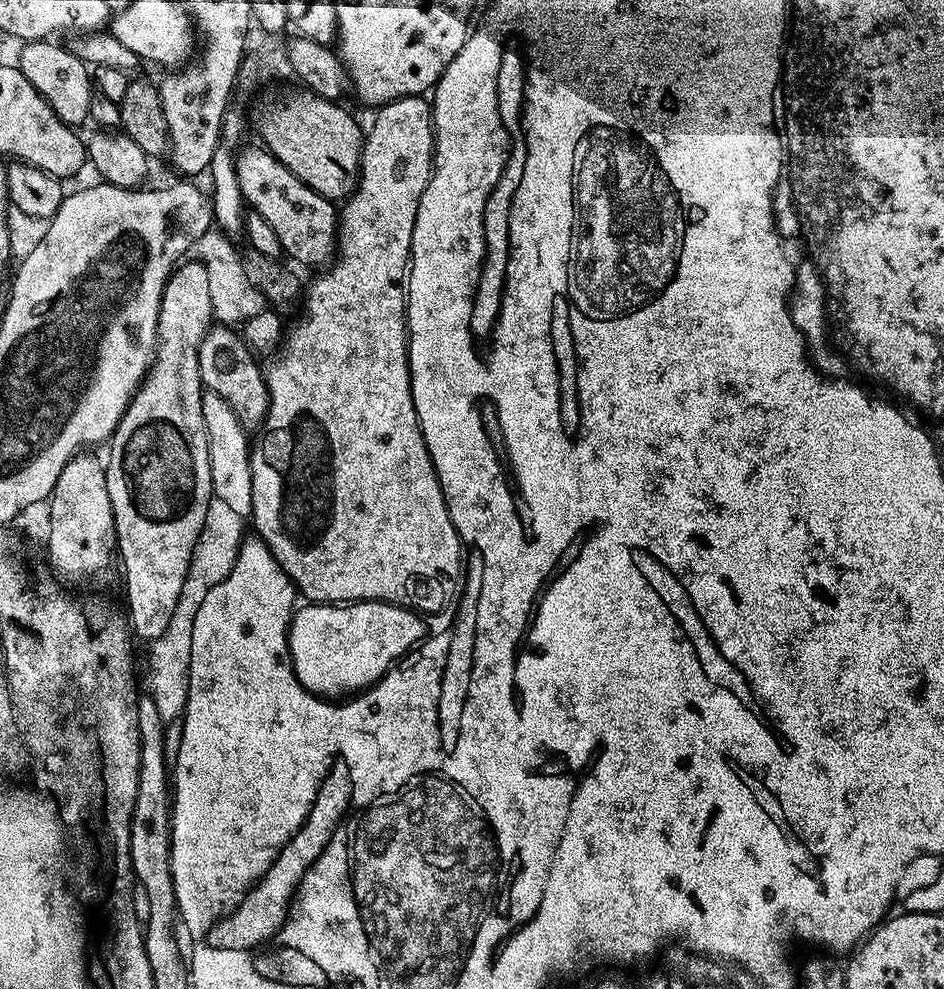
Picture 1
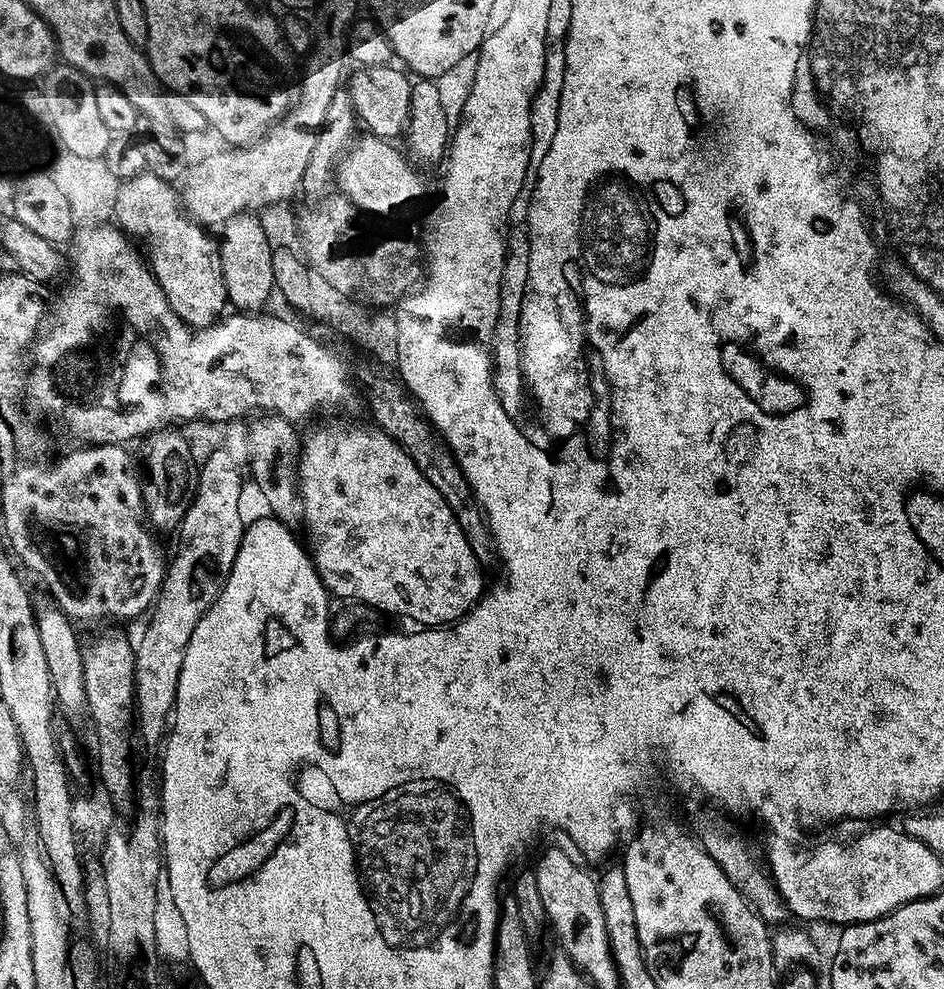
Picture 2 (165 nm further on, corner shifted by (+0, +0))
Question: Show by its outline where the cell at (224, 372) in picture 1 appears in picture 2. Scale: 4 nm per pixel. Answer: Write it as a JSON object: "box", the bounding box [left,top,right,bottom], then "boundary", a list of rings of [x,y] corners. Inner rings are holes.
{"box":[247,414,301,525],"boundary":[[[260,414],[247,425],[247,463],[252,463],[252,480],[258,491],[264,495],[273,517],[291,525],[292,519],[301,515],[298,495],[298,469],[300,466],[301,433],[296,433],[297,425],[291,420],[271,414]]]}

